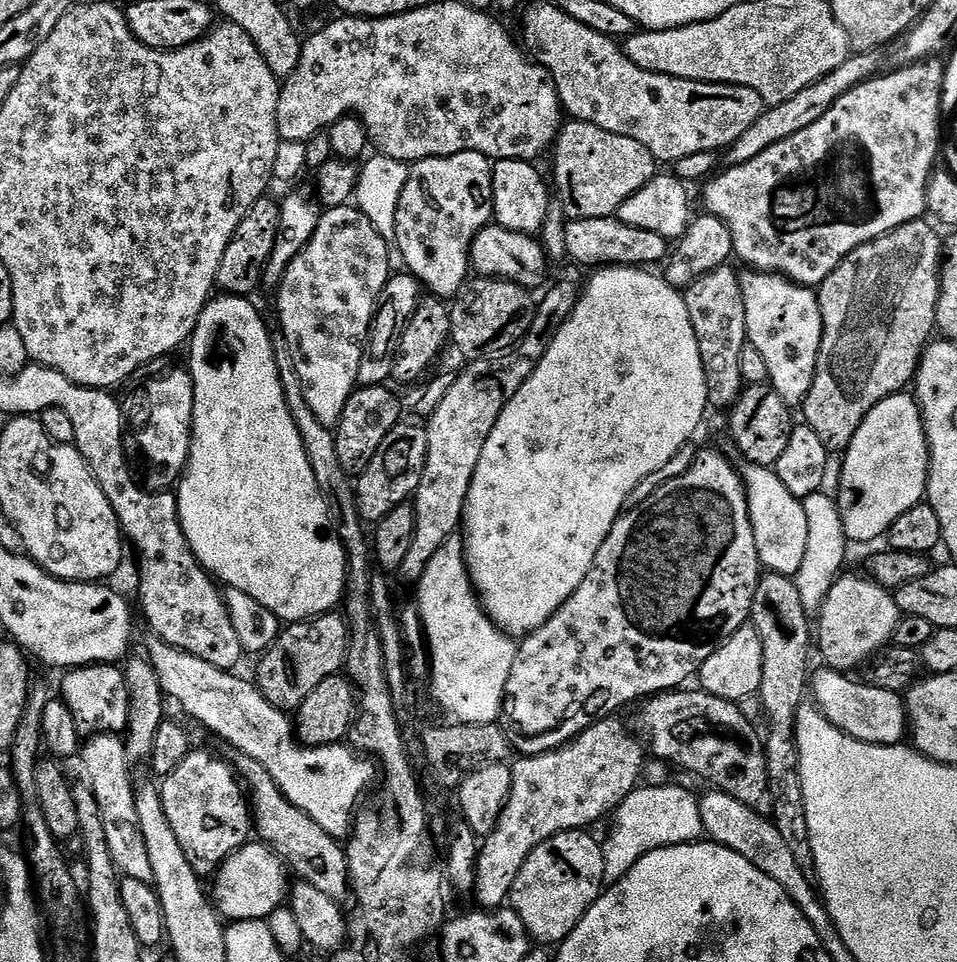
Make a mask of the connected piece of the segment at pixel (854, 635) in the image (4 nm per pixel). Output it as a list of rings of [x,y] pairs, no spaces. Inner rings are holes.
[[[864,574],[846,575],[836,577],[818,615],[818,648],[820,644],[823,663],[843,674],[851,673],[851,668],[866,663],[868,659],[871,661],[877,655],[875,652],[891,641],[902,615],[900,607],[896,605],[896,597],[889,589]]]

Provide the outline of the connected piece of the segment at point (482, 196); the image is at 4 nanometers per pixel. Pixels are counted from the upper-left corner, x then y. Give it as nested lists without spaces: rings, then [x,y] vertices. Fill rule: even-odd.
[[[459,152],[453,156],[435,156],[434,158],[426,158],[425,160],[415,161],[411,165],[408,173],[408,181],[402,190],[402,198],[398,198],[398,214],[396,215],[396,243],[395,248],[402,250],[402,258],[404,259],[404,268],[411,275],[415,276],[420,281],[421,285],[431,295],[441,298],[455,297],[456,293],[464,287],[470,276],[470,265],[468,262],[468,251],[472,248],[472,242],[476,235],[493,223],[492,215],[492,165],[493,161],[487,156],[478,154],[477,152]]]

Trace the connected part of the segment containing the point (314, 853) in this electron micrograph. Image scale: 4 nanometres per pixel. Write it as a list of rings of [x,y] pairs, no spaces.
[[[237,755],[235,759],[235,771],[246,785],[246,792],[250,797],[255,835],[267,844],[281,861],[286,862],[291,871],[293,868],[303,883],[316,887],[335,904],[343,905],[344,899],[350,896],[350,856],[349,853],[344,853],[344,848],[340,845],[343,843],[326,830],[322,830],[322,826],[318,826],[318,822],[314,822],[310,814],[298,810],[298,806],[291,804],[274,782],[274,778],[270,778],[270,774],[254,758]]]

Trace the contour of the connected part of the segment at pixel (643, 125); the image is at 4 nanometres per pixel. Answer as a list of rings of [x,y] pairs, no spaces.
[[[551,2],[529,6],[524,16],[522,44],[527,55],[552,76],[560,107],[571,119],[590,122],[602,130],[610,130],[610,134],[622,134],[622,138],[634,138],[634,142],[650,150],[657,162],[664,163],[665,160],[668,166],[682,158],[690,158],[690,154],[719,153],[728,149],[766,110],[764,99],[746,86],[694,82],[634,66],[613,37],[598,34],[598,30],[590,30],[590,26],[582,26],[582,22],[574,22],[570,14],[562,14],[562,10]]]

